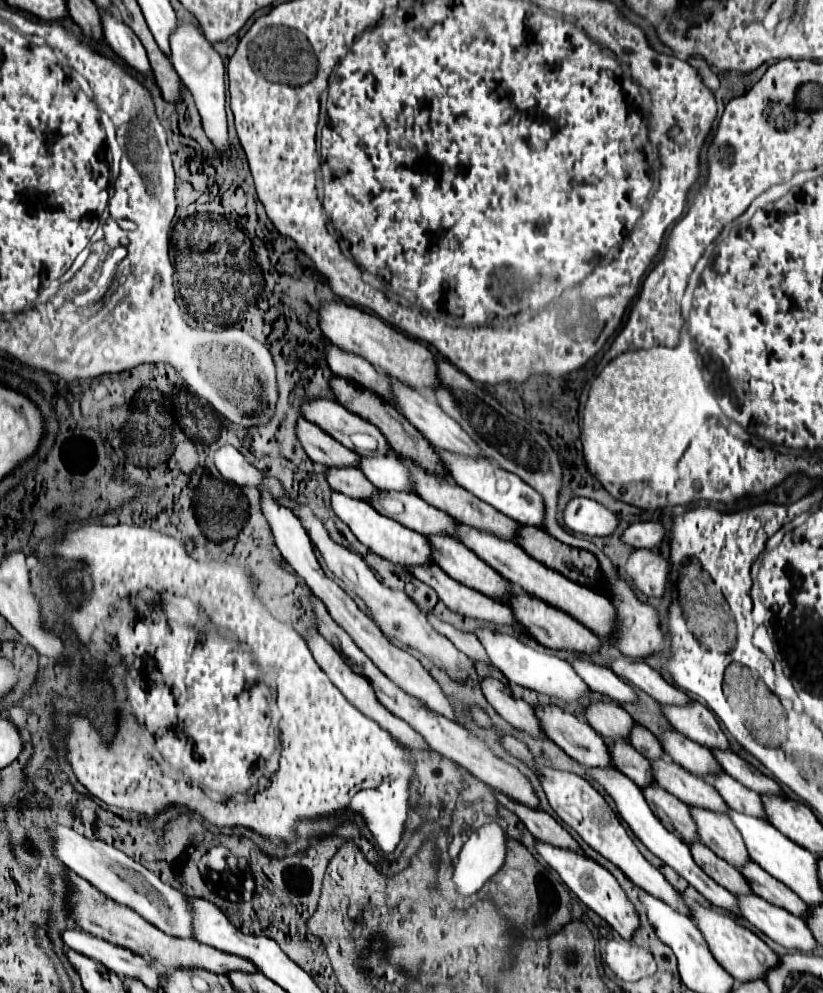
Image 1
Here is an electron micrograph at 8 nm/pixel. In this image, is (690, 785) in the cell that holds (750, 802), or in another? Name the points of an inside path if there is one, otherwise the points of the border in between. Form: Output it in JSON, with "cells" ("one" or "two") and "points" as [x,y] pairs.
{"cells":"two","points":[[705,778],[715,787],[715,790],[717,790],[717,792],[721,794],[723,800],[730,806],[730,809]]}

